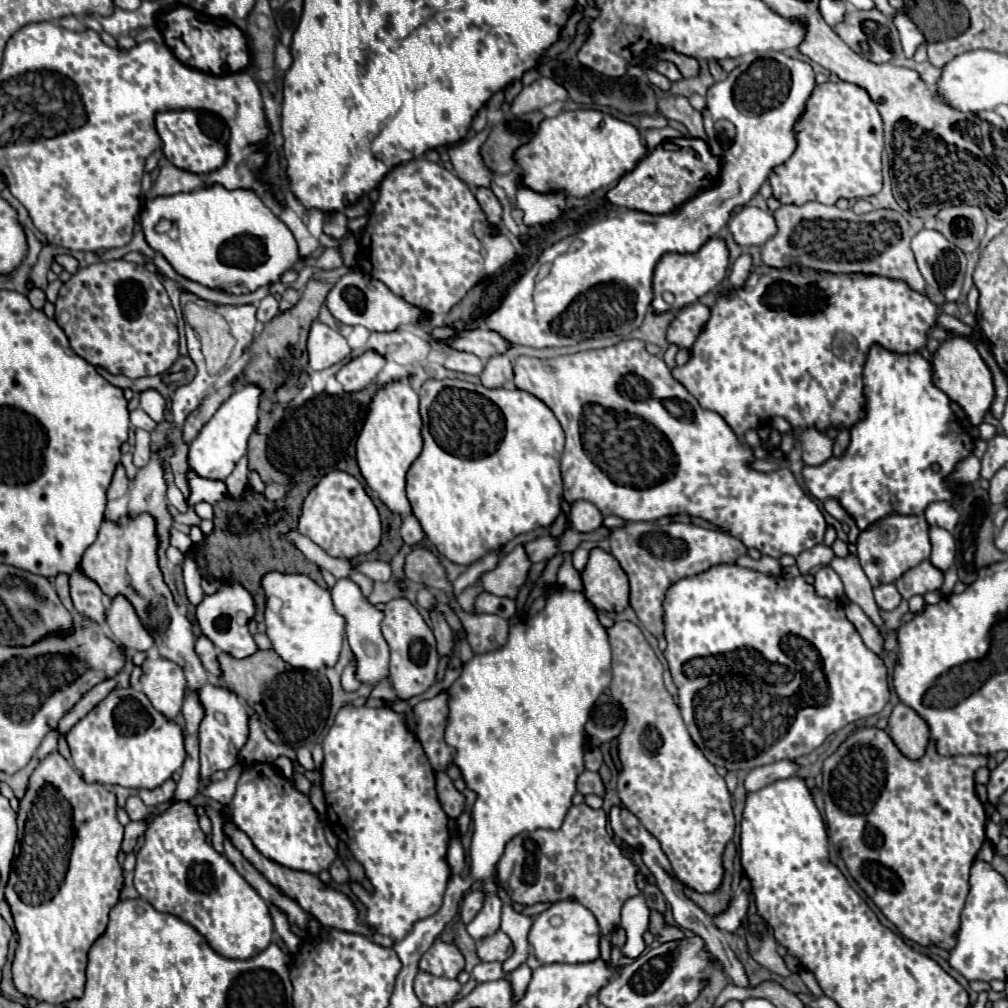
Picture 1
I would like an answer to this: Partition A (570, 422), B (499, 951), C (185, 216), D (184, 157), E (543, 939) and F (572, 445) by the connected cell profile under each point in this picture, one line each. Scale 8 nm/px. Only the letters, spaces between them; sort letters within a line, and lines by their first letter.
A F
B
C
D
E

